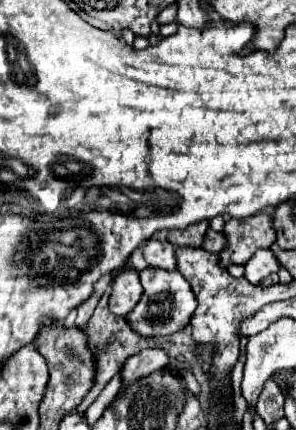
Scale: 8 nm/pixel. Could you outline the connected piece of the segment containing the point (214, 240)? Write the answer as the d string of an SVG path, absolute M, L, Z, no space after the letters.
M208 230L206 238L204 238L204 244L202 248L212 252L212 254L218 254L218 250L224 250L224 244L226 244L226 238L222 236L222 232L214 232L214 230Z

